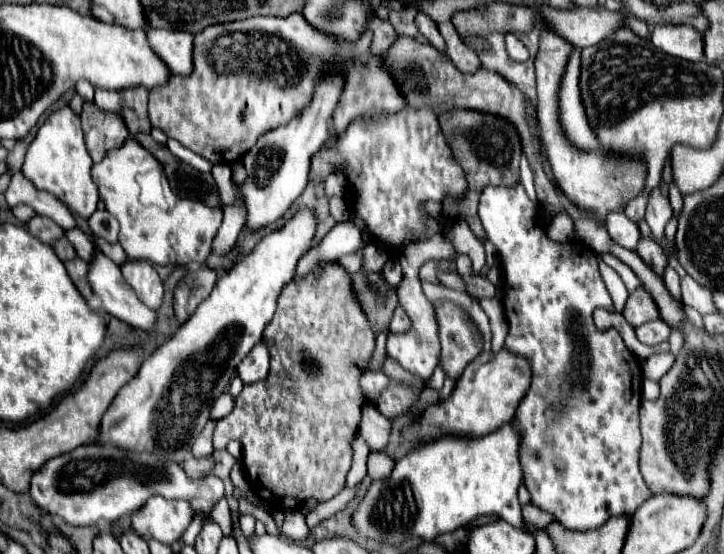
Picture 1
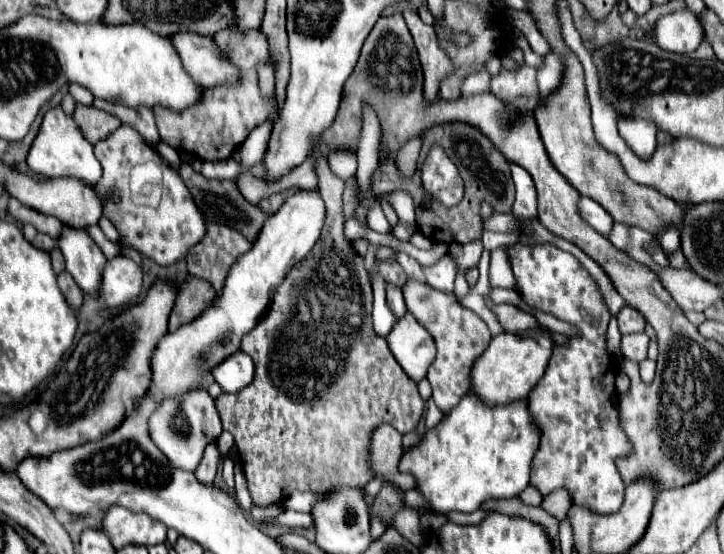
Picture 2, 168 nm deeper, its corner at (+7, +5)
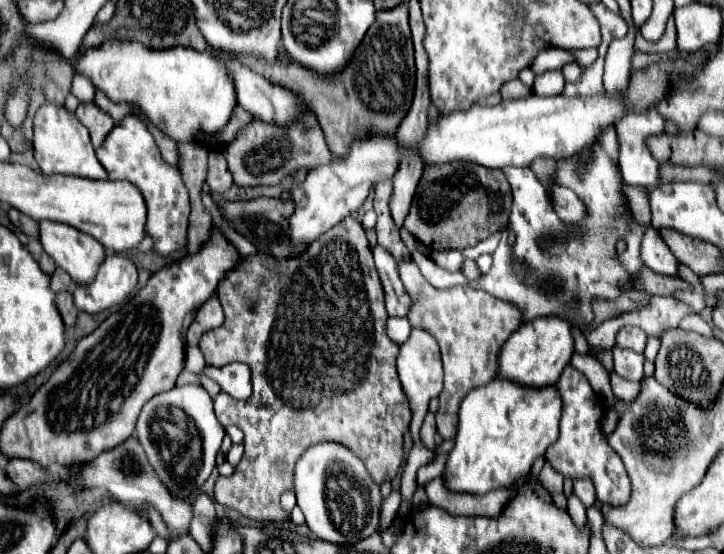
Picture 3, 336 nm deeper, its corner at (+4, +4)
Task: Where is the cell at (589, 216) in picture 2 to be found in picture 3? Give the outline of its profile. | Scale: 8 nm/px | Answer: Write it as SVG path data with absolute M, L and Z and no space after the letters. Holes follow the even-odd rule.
M554 186L550 190L550 202L552 202L558 218L566 224L576 224L576 222L588 218L586 204L570 188Z

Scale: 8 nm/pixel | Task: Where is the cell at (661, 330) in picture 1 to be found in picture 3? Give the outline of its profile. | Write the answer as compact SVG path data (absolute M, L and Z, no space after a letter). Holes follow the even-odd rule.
M620 346L612 348L614 354L614 372L620 374L622 378L628 380L642 380L642 364L644 364L644 354L638 354L634 350L622 350Z

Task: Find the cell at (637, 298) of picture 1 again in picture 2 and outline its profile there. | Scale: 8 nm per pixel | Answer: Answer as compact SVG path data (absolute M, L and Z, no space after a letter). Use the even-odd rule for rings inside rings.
M625 307L623 311L619 311L617 323L619 323L621 335L641 333L641 331L645 329L645 319L643 319L643 315L641 315L641 313L635 313L635 309L631 309L631 307Z

